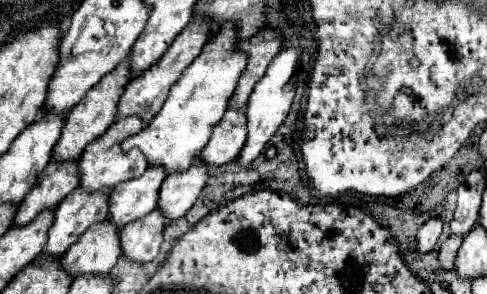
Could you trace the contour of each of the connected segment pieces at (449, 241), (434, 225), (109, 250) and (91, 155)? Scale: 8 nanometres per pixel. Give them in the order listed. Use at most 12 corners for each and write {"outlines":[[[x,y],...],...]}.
{"outlines":[[[450,234],[440,246],[440,266],[454,268],[454,258],[462,244],[460,234]],[[432,216],[420,226],[418,250],[430,252],[442,234],[444,222]],[[106,218],[68,248],[62,266],[74,278],[112,270],[120,228]],[[140,116],[116,122],[80,158],[84,190],[114,188],[140,176],[148,160],[126,138],[146,128]]]}

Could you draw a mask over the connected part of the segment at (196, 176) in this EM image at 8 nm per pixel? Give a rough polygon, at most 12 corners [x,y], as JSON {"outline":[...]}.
{"outline":[[194,156],[188,172],[172,172],[162,182],[158,208],[166,220],[184,216],[208,170]]}

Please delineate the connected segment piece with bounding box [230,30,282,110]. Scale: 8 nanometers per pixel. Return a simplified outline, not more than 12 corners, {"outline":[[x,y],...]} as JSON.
{"outline":[[260,30],[238,48],[248,54],[230,108],[244,110],[254,84],[282,48],[282,34]]}

